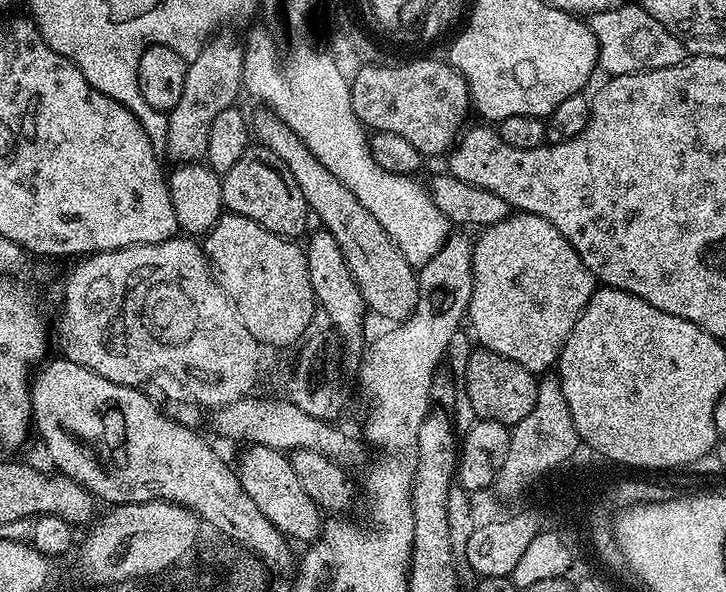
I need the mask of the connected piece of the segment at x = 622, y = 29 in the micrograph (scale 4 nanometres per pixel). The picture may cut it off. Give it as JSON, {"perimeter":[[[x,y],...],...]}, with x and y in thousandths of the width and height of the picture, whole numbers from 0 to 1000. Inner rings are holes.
{"perimeter":[[[855,7],[850,14],[814,22],[810,42],[825,74],[825,113],[837,122],[836,127],[855,128],[857,125],[888,122],[893,117],[916,117],[917,111],[941,108],[946,100],[948,86],[935,64],[923,57],[905,32],[902,32],[886,8]]]}

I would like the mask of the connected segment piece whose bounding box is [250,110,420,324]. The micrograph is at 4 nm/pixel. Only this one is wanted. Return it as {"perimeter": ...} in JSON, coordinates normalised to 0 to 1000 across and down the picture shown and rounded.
{"perimeter":[[[362,186],[364,189],[346,191],[344,223],[351,242],[366,253],[377,253],[388,274],[397,277],[399,294],[405,294],[405,307],[410,307],[410,316],[416,319],[416,334],[421,334],[428,363],[442,372],[445,390],[453,392],[466,409],[466,422],[471,422],[471,436],[477,436],[477,449],[482,456],[494,493],[500,500],[503,519],[512,529],[518,527],[523,535],[539,546],[550,546],[563,534],[573,522],[574,505],[579,502],[577,468],[574,458],[567,454],[565,443],[554,436],[548,416],[532,395],[532,389],[525,382],[515,361],[488,334],[488,328],[388,206],[382,199],[379,189]]]}

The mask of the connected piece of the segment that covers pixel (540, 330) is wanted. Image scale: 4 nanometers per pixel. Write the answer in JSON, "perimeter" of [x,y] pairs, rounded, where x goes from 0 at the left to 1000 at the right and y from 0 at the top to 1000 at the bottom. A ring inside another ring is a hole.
{"perimeter":[[[716,358],[700,365],[691,375],[686,375],[680,382],[665,387],[660,394],[661,400],[654,400],[650,414],[650,502],[645,512],[643,546],[650,546],[650,561],[656,566],[656,581],[664,588],[672,588],[680,598],[691,598],[691,605],[702,605],[702,611],[713,611],[713,618],[719,618],[727,628],[734,632],[749,632],[756,627],[755,622],[767,613],[771,605],[771,593],[777,590],[780,571],[785,571],[785,557],[791,557],[791,551],[796,544],[796,537],[804,529],[804,519],[813,510],[817,493],[824,485],[821,468],[813,463],[813,456],[802,443],[802,436],[791,422],[791,416],[785,416],[785,409],[780,409],[780,402],[774,402],[774,395],[763,382],[758,382],[758,375],[752,375],[752,368],[741,368],[729,358]]]}

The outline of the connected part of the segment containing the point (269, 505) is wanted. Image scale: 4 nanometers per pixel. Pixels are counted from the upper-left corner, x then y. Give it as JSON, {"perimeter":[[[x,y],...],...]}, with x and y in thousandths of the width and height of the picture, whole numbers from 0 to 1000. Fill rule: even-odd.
{"perimeter":[[[350,750],[337,755],[331,770],[328,802],[333,814],[333,828],[344,834],[344,841],[377,882],[384,899],[390,899],[398,914],[419,912],[428,916],[439,907],[444,890],[444,863],[427,838],[421,834],[412,807],[405,801],[398,772],[384,757]]]}

